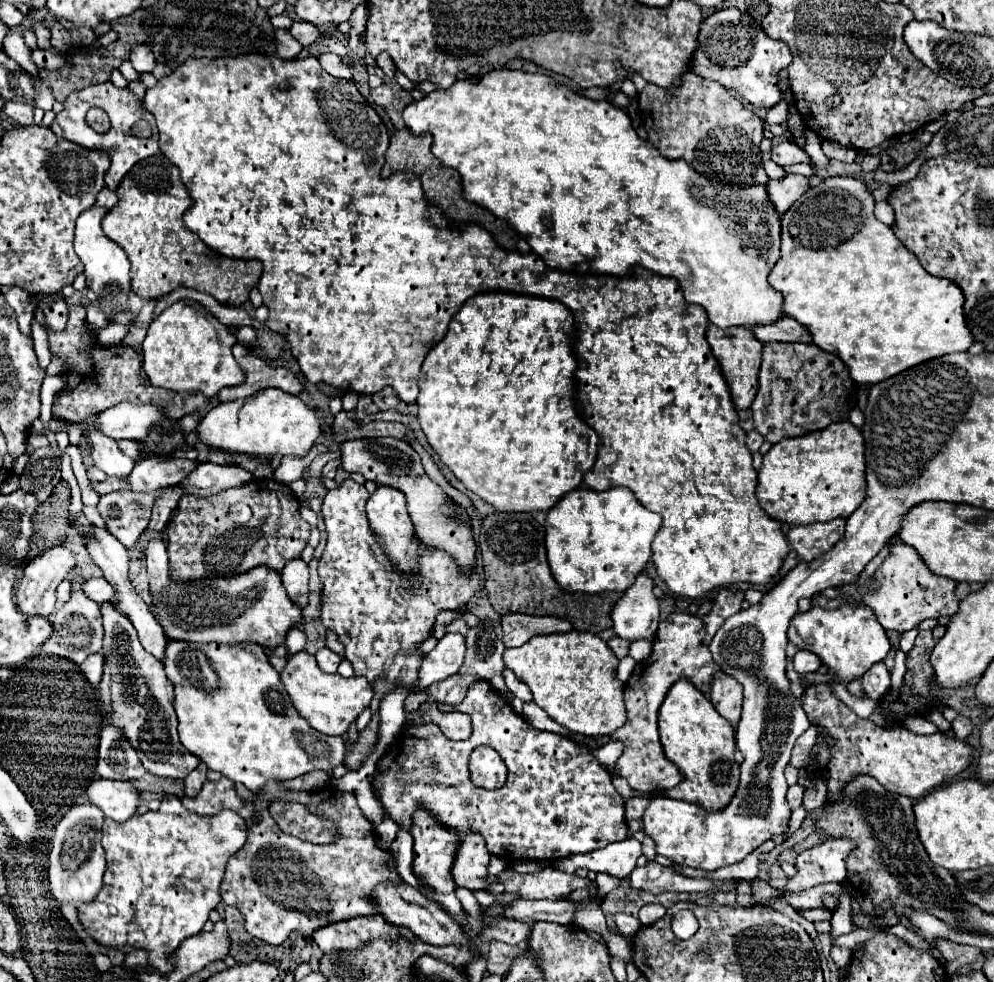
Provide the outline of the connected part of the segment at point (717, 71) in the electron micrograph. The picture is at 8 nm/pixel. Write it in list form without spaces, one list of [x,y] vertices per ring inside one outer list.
[[[728,7],[714,11],[702,19],[698,31],[698,47],[688,63],[688,69],[704,79],[716,81],[726,89],[734,89],[756,109],[770,109],[780,99],[778,73],[792,63],[792,53],[784,41],[770,39],[762,25],[748,11]]]

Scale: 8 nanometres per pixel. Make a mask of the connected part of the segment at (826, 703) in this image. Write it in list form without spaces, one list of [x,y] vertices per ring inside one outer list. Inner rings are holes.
[[[824,683],[804,687],[802,709],[806,711],[810,723],[818,727],[818,733],[824,735],[824,741],[826,741],[826,745],[830,749],[830,761],[826,765],[826,771],[828,771],[828,799],[830,801],[840,801],[844,797],[846,783],[850,783],[858,775],[870,775],[870,777],[878,779],[878,783],[886,791],[898,793],[898,795],[904,795],[904,797],[910,797],[910,799],[916,799],[916,797],[922,797],[926,793],[930,793],[936,785],[956,777],[960,771],[964,771],[970,765],[970,759],[972,759],[972,747],[966,741],[948,739],[942,733],[916,735],[916,733],[910,733],[904,727],[880,727],[880,725],[872,723],[870,719],[856,717],[854,711],[850,711],[832,693],[832,689],[828,685],[824,685]]]

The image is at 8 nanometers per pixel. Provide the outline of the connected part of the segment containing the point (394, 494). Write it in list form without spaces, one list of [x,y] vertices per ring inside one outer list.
[[[378,487],[366,503],[366,515],[370,531],[378,537],[378,543],[390,559],[390,563],[394,565],[394,569],[398,569],[398,573],[404,575],[414,575],[414,571],[418,569],[418,541],[410,515],[406,513],[406,497],[402,497],[402,493],[398,493],[396,489]]]

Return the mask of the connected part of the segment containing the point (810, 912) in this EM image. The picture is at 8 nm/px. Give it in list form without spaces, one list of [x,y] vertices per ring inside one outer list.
[[[818,907],[818,909],[796,909],[796,911],[798,911],[804,919],[808,919],[808,921],[820,921],[820,919],[830,921],[830,919],[832,919],[830,911],[822,909],[822,907]]]

